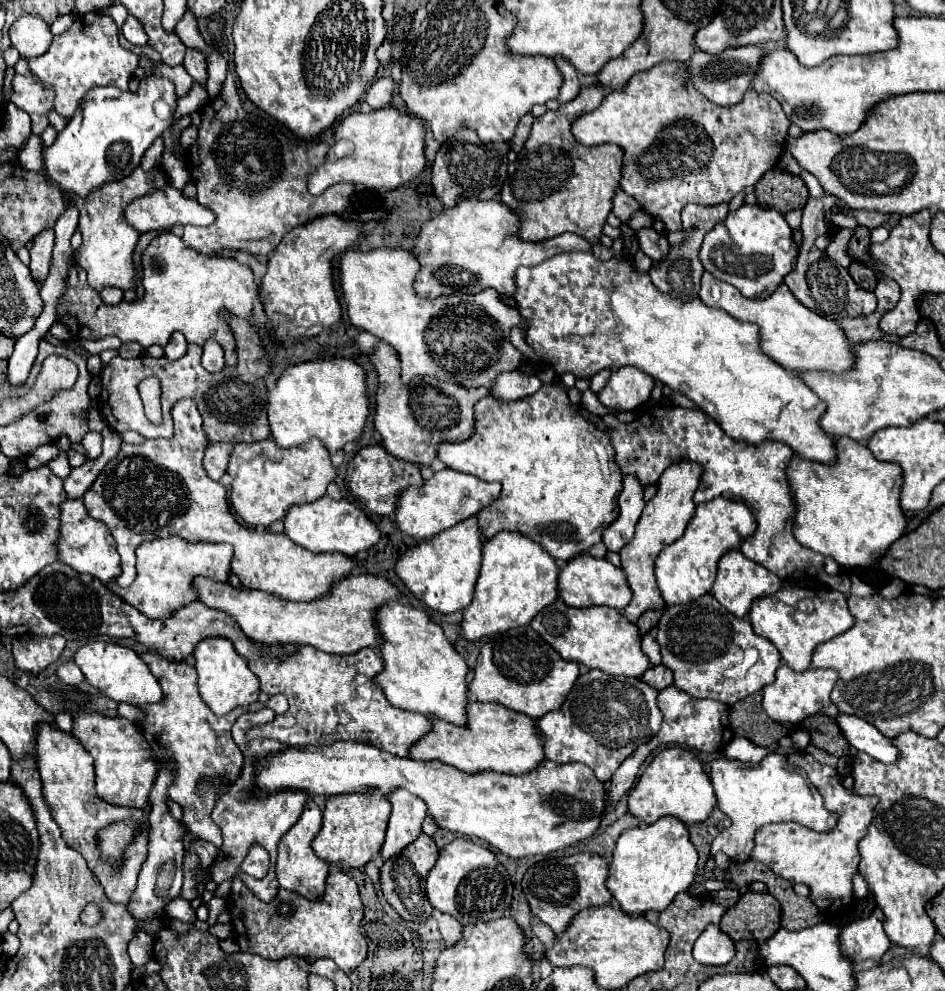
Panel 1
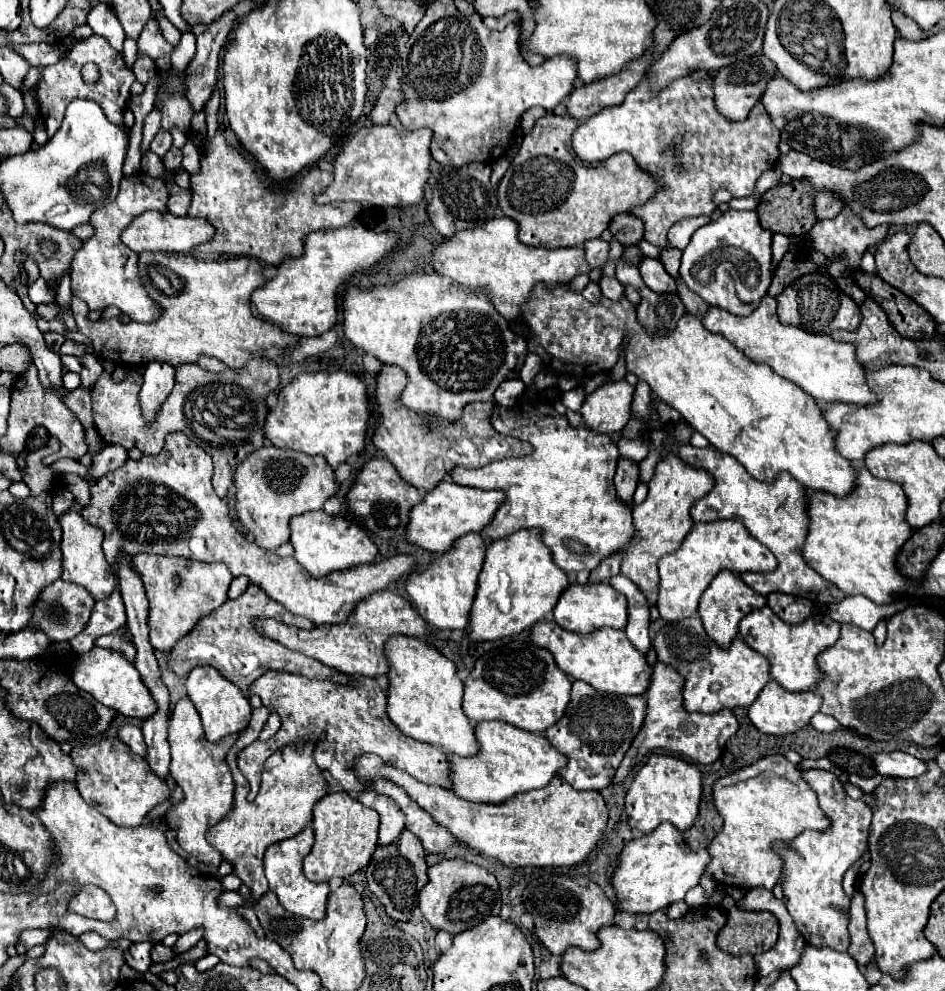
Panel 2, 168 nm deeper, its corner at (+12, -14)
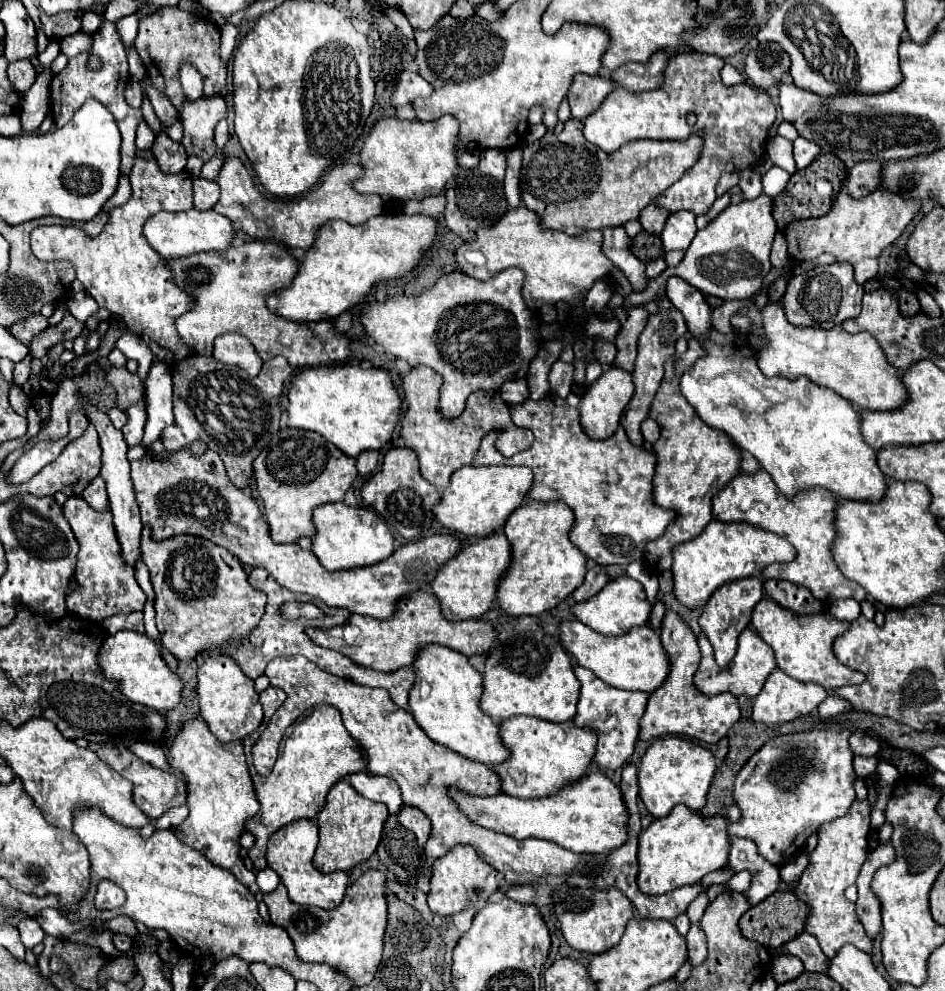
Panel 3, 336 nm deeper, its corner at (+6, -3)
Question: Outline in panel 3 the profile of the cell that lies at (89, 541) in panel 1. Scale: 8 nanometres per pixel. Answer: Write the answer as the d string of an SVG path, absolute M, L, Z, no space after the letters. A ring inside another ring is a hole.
M70 497L62 509L80 545L74 571L78 589L70 597L66 597L68 609L90 621L102 621L116 613L142 611L146 595L134 579L134 569L122 561L110 511L96 511L82 497Z

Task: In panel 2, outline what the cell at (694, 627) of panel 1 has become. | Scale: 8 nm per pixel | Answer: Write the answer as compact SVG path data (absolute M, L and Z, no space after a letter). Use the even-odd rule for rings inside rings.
M700 616L666 624L654 638L654 650L660 662L666 662L684 674L684 708L688 712L714 714L722 708L746 708L770 680L770 664L744 640L734 638L728 650L720 650L704 632Z

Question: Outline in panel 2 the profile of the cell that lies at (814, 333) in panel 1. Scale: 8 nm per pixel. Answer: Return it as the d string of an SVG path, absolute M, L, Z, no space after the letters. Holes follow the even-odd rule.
M764 296L760 306L750 316L734 316L722 308L712 308L702 318L702 324L712 334L722 334L746 358L756 364L768 364L782 378L798 384L804 392L822 400L822 404L856 404L870 406L878 398L866 382L866 370L856 358L856 346L850 342L836 342L830 336L810 334L802 328L780 324L776 314L776 300Z

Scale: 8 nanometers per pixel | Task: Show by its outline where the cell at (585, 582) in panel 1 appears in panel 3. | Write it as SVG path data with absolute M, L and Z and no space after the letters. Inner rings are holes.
M618 575L610 579L596 597L590 597L582 603L574 603L570 609L572 609L572 615L584 625L588 625L590 629L604 635L620 635L620 633L630 631L636 625L646 625L652 607L646 601L644 587L638 581L630 579L628 575Z

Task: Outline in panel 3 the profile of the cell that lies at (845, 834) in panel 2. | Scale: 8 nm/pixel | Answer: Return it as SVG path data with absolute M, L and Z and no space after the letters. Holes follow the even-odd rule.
M856 799L844 817L838 817L832 823L824 823L818 829L818 847L812 851L810 863L808 863L798 887L794 889L796 897L800 901L804 901L810 909L804 929L818 939L818 943L828 959L832 959L836 955L836 951L846 943L850 943L866 953L872 953L872 939L866 935L866 931L856 915L854 903L850 903L844 897L846 887L856 883L860 867L868 857L870 807L872 805L868 799L864 799L864 801Z

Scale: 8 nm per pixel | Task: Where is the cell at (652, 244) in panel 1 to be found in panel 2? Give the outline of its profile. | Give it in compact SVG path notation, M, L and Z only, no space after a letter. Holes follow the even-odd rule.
M644 258L640 264L640 274L650 290L660 292L660 294L668 294L668 292L676 294L676 280L664 270L662 262L656 262L652 258Z

